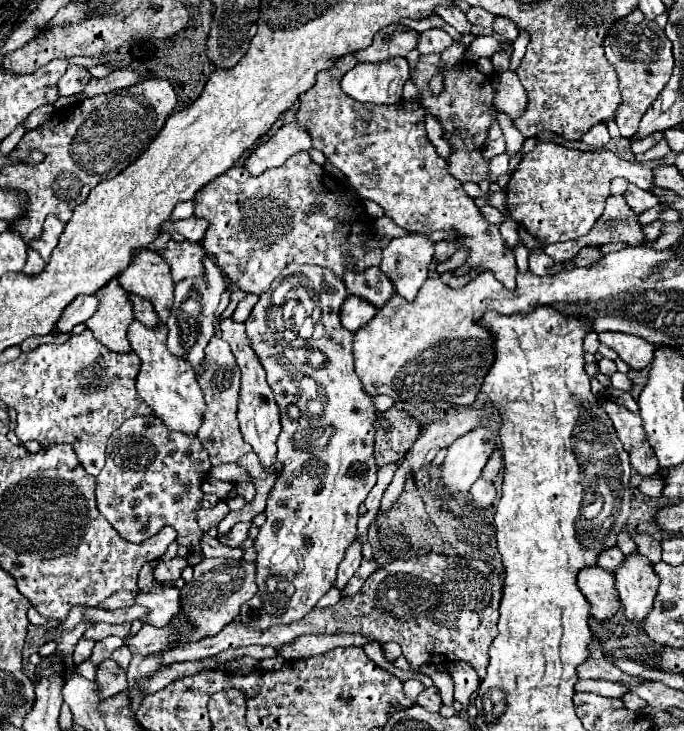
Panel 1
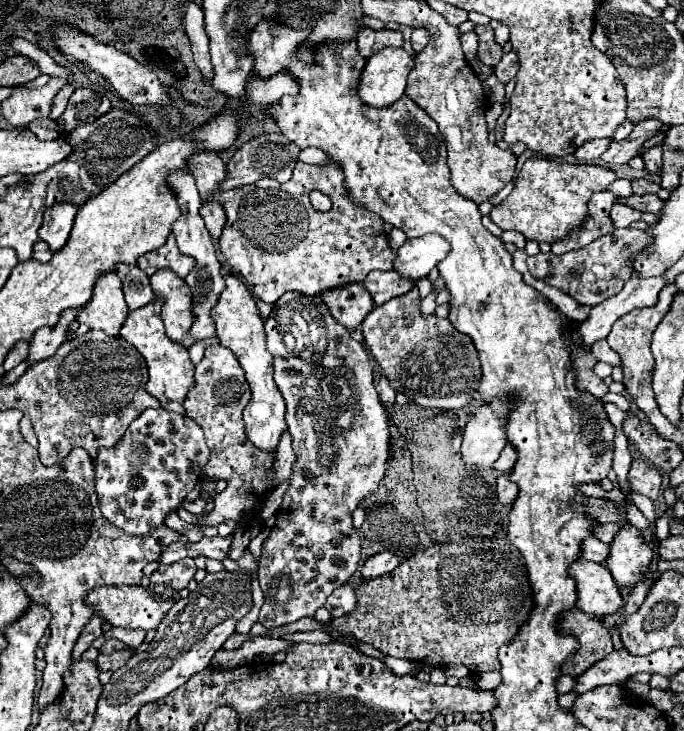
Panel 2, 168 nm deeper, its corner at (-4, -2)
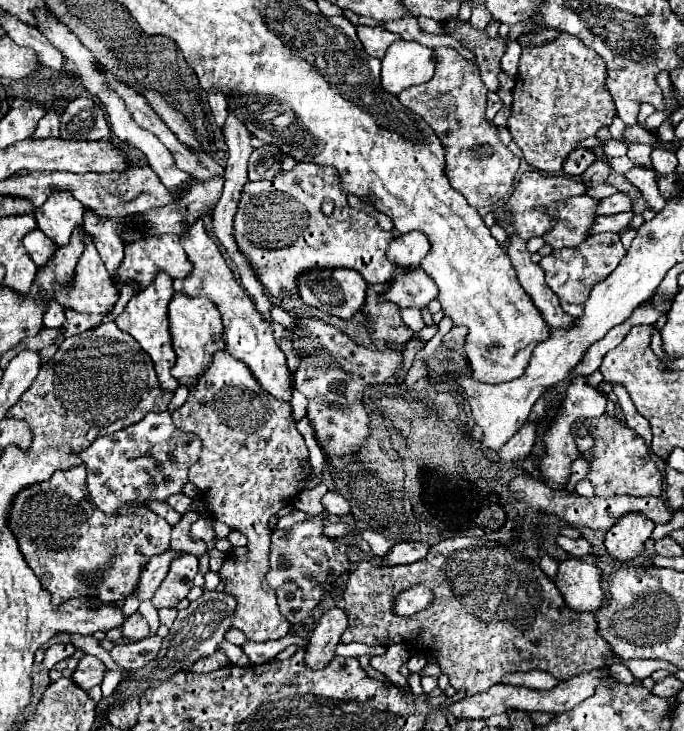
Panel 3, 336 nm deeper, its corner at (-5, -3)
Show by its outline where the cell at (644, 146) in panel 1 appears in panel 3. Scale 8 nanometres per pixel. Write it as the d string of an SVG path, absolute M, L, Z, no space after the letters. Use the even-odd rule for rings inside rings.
M635 166L635 168L631 168L631 170L625 172L625 178L643 194L643 200L647 202L647 208L659 212L665 206L665 198L659 194L657 182L655 182L651 170Z

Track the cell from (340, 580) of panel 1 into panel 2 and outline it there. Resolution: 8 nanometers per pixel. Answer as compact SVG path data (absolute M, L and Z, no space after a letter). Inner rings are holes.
M350 583L340 585L338 589L334 589L334 593L326 599L326 609L332 613L332 617L340 617L346 615L354 609L356 605L356 595L354 595L354 587Z

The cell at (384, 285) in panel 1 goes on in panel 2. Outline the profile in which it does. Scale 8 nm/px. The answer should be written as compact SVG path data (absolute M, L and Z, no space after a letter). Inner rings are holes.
M372 271L368 277L362 281L362 285L368 289L376 305L384 305L386 301L408 293L414 283L402 277L396 271Z

